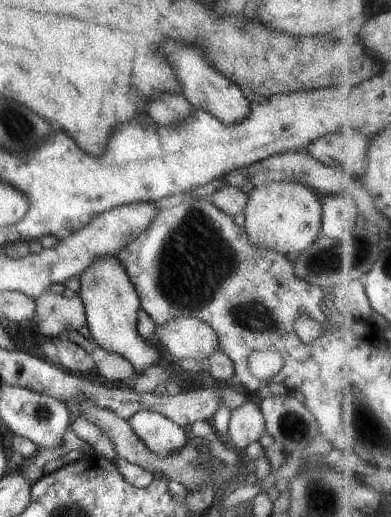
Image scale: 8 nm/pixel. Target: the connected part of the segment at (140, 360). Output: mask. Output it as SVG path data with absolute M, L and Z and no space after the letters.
M102 256L96 258L90 266L84 268L81 277L80 300L85 308L86 325L92 334L91 339L108 352L114 352L126 358L134 367L135 372L142 372L158 363L161 357L159 347L148 344L137 333L137 318L140 303L138 293L122 268L122 262L117 256Z

